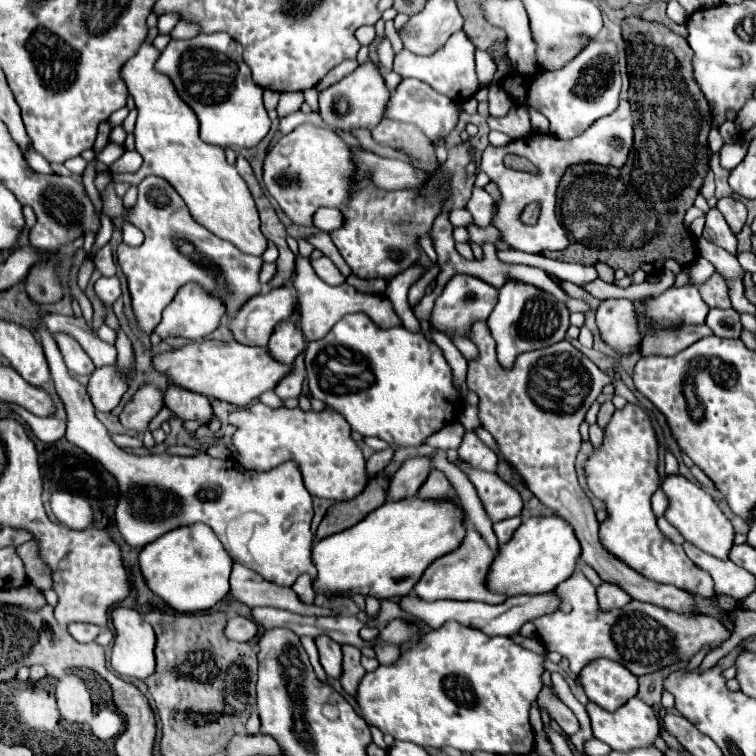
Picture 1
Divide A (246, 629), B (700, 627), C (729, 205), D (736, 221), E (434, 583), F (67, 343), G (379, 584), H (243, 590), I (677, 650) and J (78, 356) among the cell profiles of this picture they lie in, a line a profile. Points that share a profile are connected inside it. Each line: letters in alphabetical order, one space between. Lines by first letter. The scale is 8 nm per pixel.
A
B I
C D
E
F J
G
H

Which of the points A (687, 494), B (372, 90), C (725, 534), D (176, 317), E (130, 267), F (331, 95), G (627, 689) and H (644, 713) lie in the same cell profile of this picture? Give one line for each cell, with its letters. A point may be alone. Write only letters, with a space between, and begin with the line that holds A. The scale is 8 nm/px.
A C
B F
D
E
G
H

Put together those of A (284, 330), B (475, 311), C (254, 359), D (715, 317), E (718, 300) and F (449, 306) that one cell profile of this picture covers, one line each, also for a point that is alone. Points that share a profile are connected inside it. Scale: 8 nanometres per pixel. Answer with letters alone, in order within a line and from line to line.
A
B F
C
D
E

